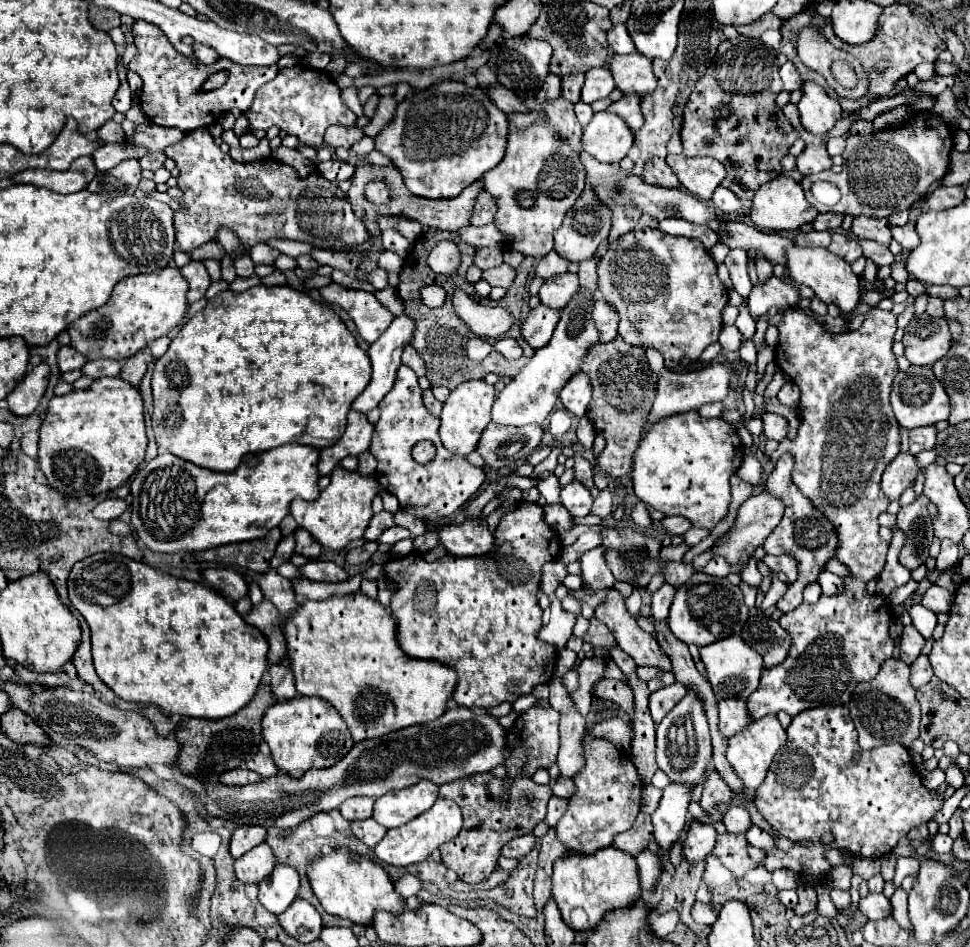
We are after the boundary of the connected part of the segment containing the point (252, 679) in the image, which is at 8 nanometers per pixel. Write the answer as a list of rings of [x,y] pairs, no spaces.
[[[101,552],[77,562],[69,574],[69,600],[91,628],[97,676],[123,700],[155,704],[167,714],[225,718],[241,710],[257,692],[269,668],[267,638],[249,626],[217,590],[203,582],[171,576],[121,554]]]

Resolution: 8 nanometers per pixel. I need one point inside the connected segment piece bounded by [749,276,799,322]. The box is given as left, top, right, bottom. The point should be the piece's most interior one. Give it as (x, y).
(773, 292)

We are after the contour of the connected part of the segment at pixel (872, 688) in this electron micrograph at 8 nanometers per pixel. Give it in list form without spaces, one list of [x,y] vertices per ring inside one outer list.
[[[897,658],[885,660],[873,680],[855,686],[849,710],[859,732],[859,746],[863,750],[871,750],[889,742],[899,742],[907,748],[915,738],[919,738],[921,708],[915,698],[915,688],[909,684],[909,666]]]

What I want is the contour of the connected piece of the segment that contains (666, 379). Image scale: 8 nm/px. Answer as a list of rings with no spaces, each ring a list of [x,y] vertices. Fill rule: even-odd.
[[[645,348],[645,356],[647,356],[647,362],[651,366],[651,370],[659,376],[659,382],[657,382],[657,398],[651,406],[651,412],[647,416],[647,424],[643,428],[643,432],[647,432],[655,422],[667,418],[667,416],[675,416],[675,414],[683,414],[683,412],[691,412],[691,410],[699,410],[703,404],[709,404],[709,402],[721,402],[727,392],[729,392],[729,368],[725,364],[711,364],[711,366],[705,366],[705,368],[699,368],[699,370],[685,370],[685,372],[675,372],[675,370],[669,370],[665,368],[663,364],[663,356],[657,354],[659,350],[655,348]]]

